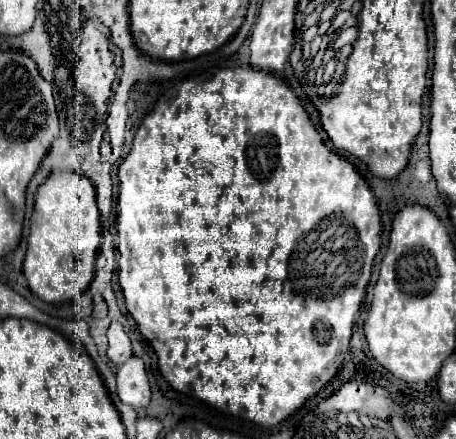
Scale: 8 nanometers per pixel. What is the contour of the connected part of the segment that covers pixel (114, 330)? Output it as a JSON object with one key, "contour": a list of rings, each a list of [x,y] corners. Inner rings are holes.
{"contour":[[[112,321],[108,327],[108,357],[116,365],[122,365],[128,357],[132,357],[130,337],[124,333],[124,327],[118,321]]]}

